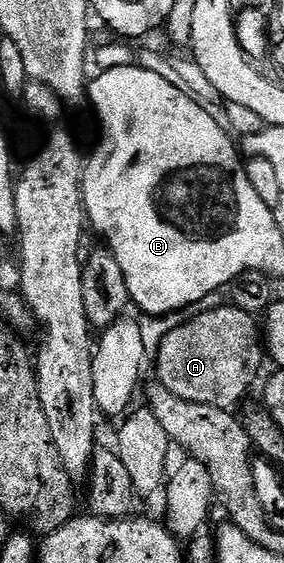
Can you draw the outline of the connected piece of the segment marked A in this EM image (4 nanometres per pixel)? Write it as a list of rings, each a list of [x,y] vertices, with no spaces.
[[[223,304],[172,329],[160,342],[158,353],[154,357],[159,385],[190,403],[208,404],[210,407],[233,411],[244,394],[254,386],[256,373],[264,355],[262,334],[256,322],[257,319],[243,309]]]

